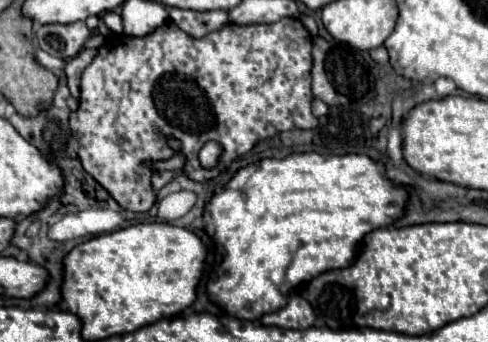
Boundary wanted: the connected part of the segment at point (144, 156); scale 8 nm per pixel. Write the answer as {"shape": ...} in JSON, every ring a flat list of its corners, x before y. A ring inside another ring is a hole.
{"shape":[[284,17,278,23,270,23,270,25,246,25,246,27,242,27,242,25,228,23,222,29,208,33,202,39,192,39,182,29,178,29,172,21,166,21,164,25,160,25,156,31,148,33,146,37,116,35,116,37,106,39,104,45,98,49,92,65,82,73,80,107,76,111,70,111,70,131,72,131,74,139,80,145,78,157,82,161,82,167,122,205,122,209,142,213,142,211,150,211,150,207,156,203,156,191,152,189,152,183,150,183,154,171,148,165,144,165,144,163,146,161,166,161,166,159,170,159,174,155,174,151,166,143,166,137,168,135,172,135,172,137,176,137,176,139,182,141,182,153,186,155,184,173,190,179,194,179,194,181,210,181,216,175,224,173,234,159,238,159,240,155,248,153,258,141,268,139,268,137,274,137,276,133,290,131,290,129,314,129,318,125,318,119,310,111,310,105,312,105,312,99,314,99,312,97,312,91,310,91,310,79,312,79,310,77,310,69,312,69,312,55,310,55,310,51,312,51,312,37,306,31,306,27,302,25,302,21,300,19,294,19,294,17],[206,141,218,141,224,147,224,155,222,155,218,167,212,169,212,171,202,169,200,167,200,161,198,161,198,151,200,151,200,147]]}

